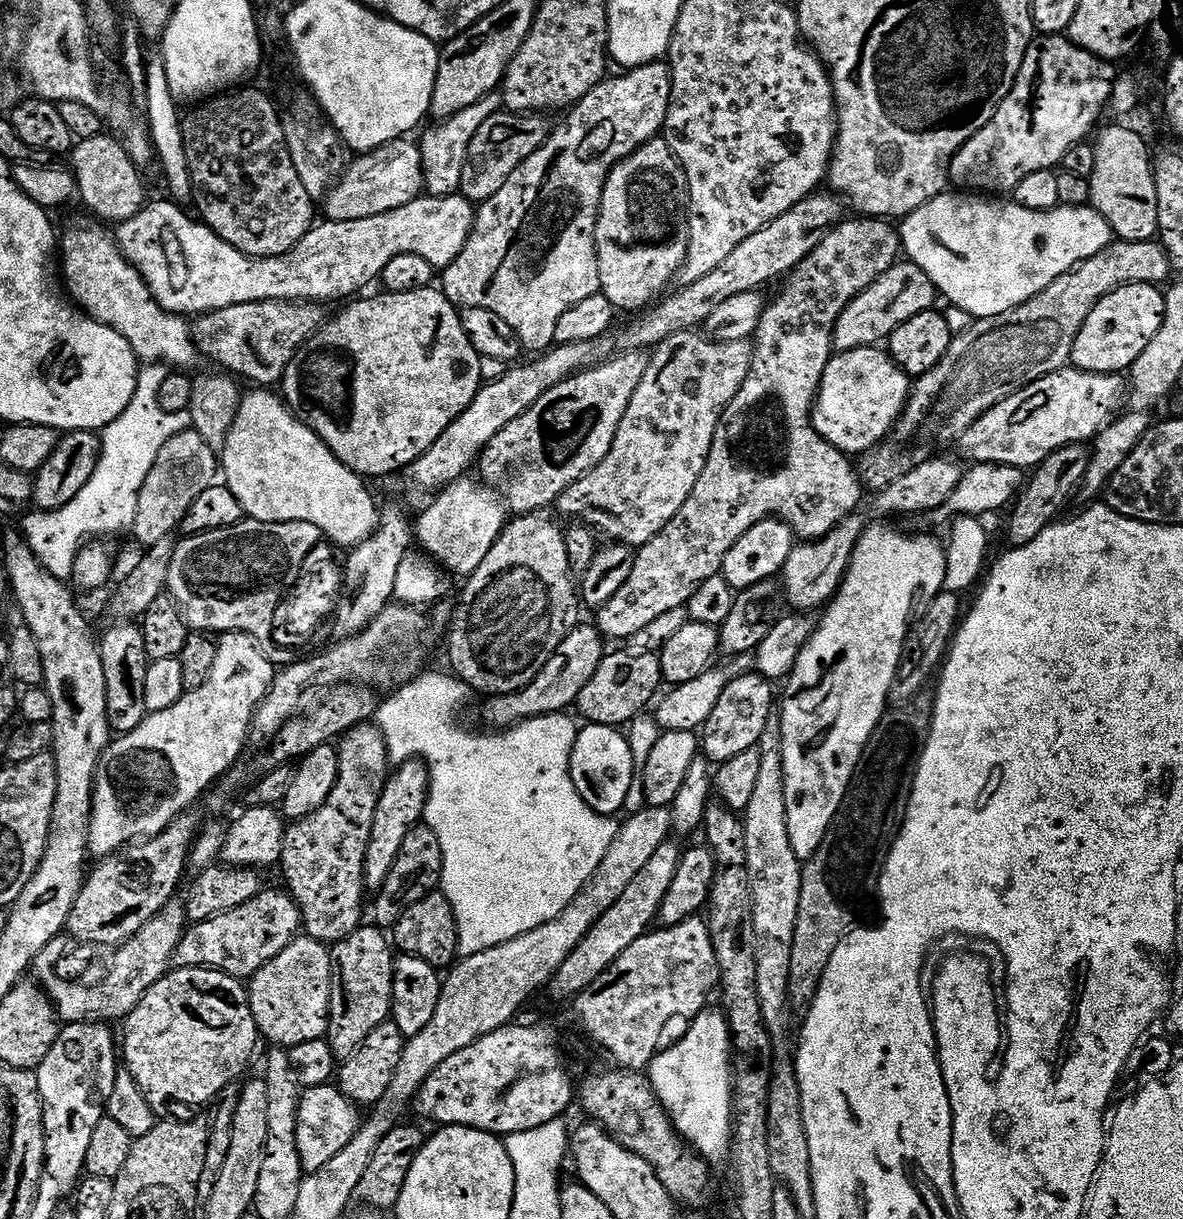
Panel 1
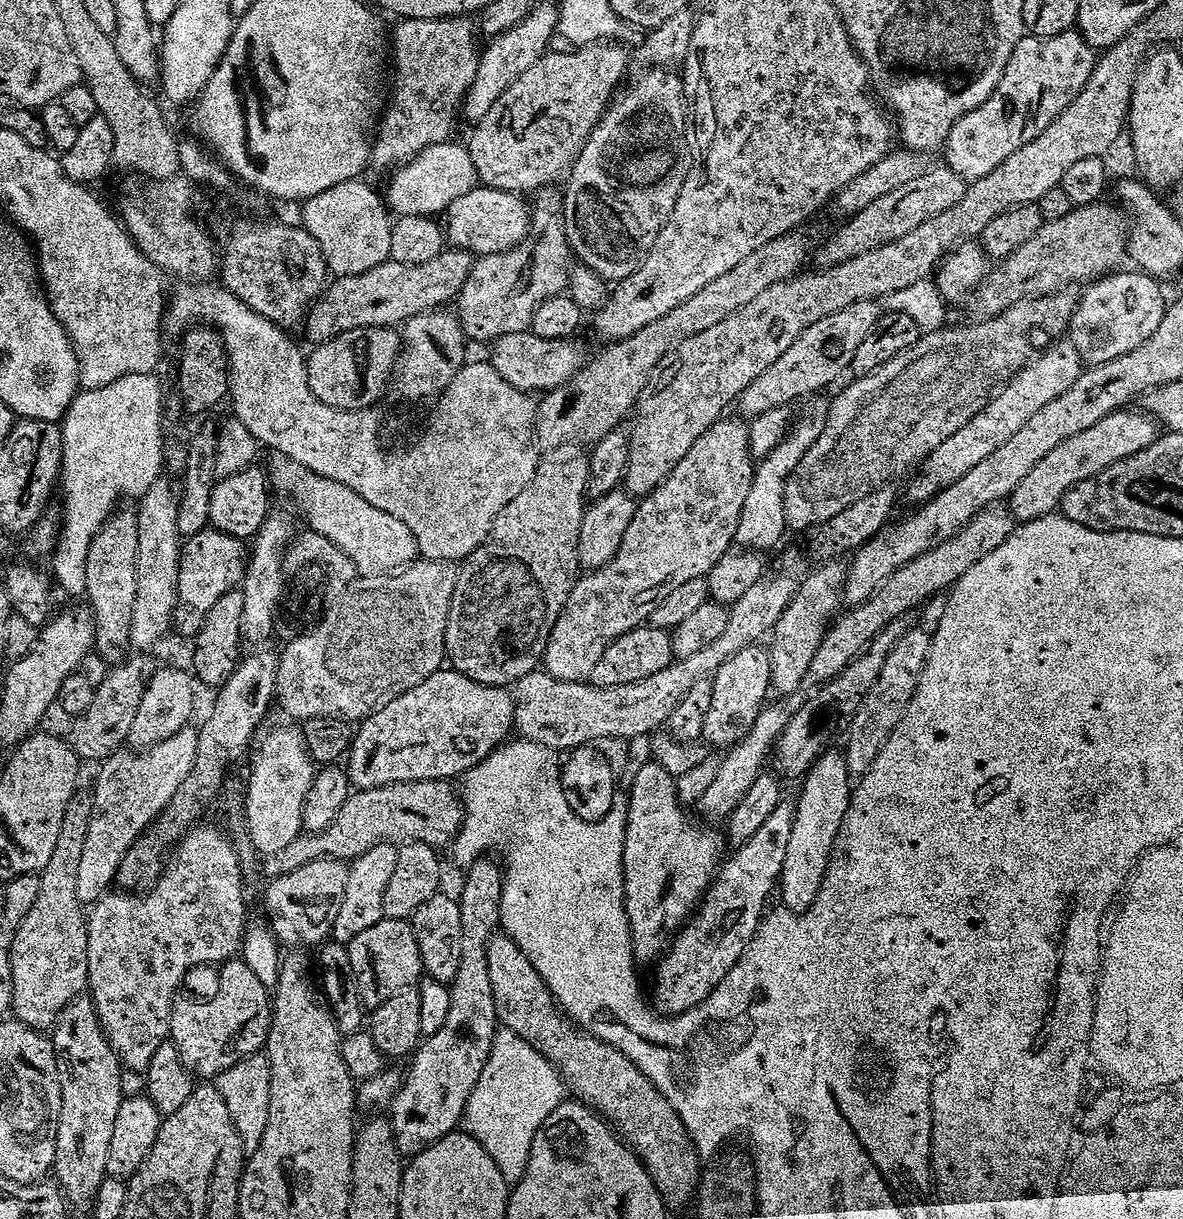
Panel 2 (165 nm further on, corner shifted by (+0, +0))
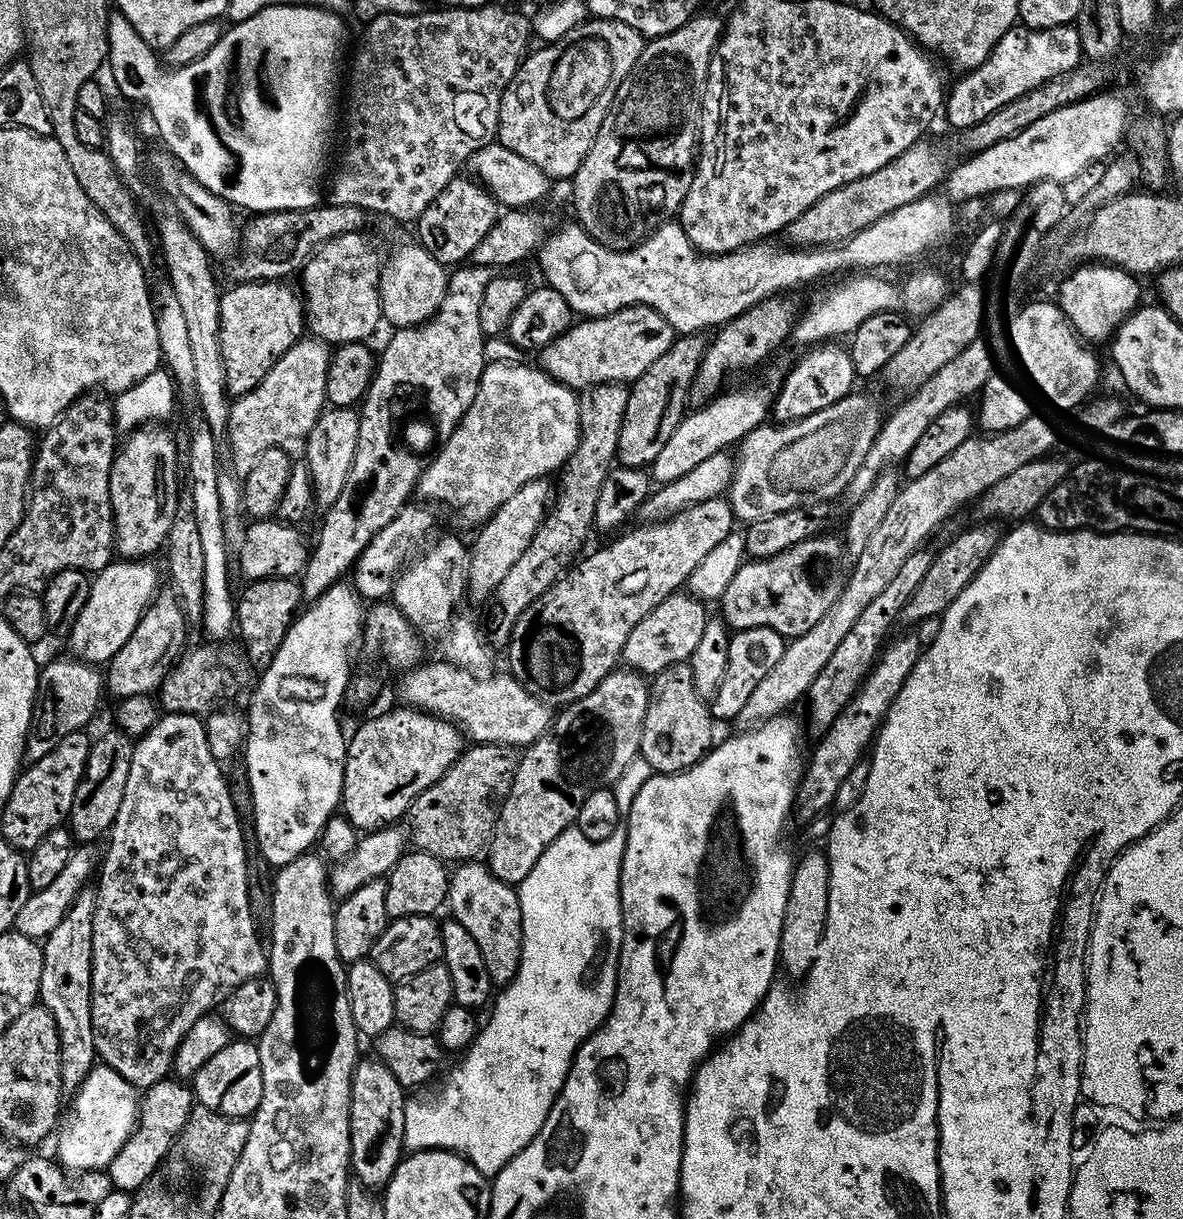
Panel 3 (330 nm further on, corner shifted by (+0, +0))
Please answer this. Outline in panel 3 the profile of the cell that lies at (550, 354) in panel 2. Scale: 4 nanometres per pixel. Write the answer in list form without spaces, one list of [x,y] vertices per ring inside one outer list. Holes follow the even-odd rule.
[[[646,307],[627,308],[613,316],[585,319],[569,328],[549,348],[539,353],[538,364],[552,379],[573,390],[587,390],[595,388],[598,384],[623,385],[625,382],[635,382],[642,378],[667,351],[674,347],[677,339],[678,334],[670,326],[670,322],[662,318],[660,312]]]

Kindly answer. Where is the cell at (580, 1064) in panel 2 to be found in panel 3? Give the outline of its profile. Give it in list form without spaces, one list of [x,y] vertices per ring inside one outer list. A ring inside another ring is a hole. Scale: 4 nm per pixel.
[[[464,862],[451,873],[448,881],[447,907],[452,907],[451,919],[462,925],[466,934],[478,942],[478,950],[482,950],[482,958],[486,958],[486,969],[490,970],[493,985],[507,986],[516,979],[516,972],[522,962],[524,949],[524,927],[522,926],[522,906],[519,891],[513,885],[502,882],[488,869],[484,862]]]

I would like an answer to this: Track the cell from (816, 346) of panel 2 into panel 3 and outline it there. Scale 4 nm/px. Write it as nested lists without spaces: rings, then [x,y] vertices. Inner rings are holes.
[[[748,388],[745,392],[732,392],[729,396],[724,395],[717,395],[711,402],[700,406],[696,413],[685,415],[674,430],[673,436],[666,442],[662,454],[650,467],[651,479],[657,485],[663,486],[678,482],[691,471],[697,470],[706,459],[713,458],[719,452],[727,453],[735,449],[751,432],[769,423],[774,412],[774,392],[770,389]]]

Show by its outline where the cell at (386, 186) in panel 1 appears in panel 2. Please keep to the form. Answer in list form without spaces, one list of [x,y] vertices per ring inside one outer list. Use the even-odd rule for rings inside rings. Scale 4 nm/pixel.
[[[455,142],[434,145],[411,163],[402,167],[391,178],[392,185],[386,193],[386,204],[397,217],[427,216],[436,218],[447,213],[460,198],[476,191],[480,175],[474,166],[474,158],[467,147],[459,148]]]

